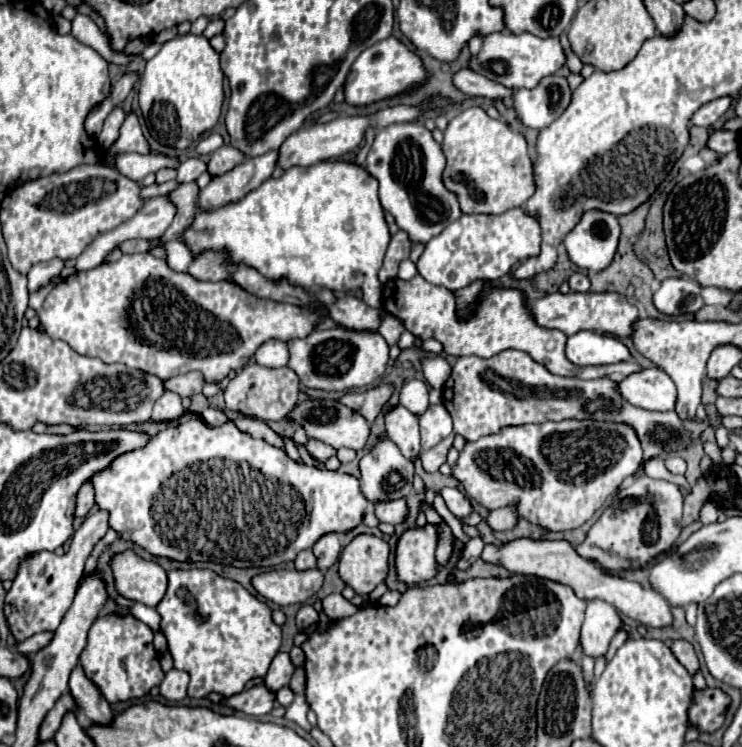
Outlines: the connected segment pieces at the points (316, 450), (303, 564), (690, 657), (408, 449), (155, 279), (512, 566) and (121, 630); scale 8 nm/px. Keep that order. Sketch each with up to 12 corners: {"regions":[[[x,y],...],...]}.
{"regions":[[[308,439],[308,449],[318,461],[336,455],[336,449],[322,441]],[[310,549],[296,557],[296,569],[306,571],[316,567],[316,557]],[[685,640],[670,645],[674,657],[688,669],[698,673],[698,659],[692,645]],[[398,405],[386,433],[410,461],[420,457],[418,419]],[[152,253],[62,279],[80,355],[208,383],[326,319]],[[568,541],[486,545],[482,559],[570,585],[646,627],[670,627],[670,603],[606,575]],[[94,621],[80,667],[108,703],[160,685],[152,629]]]}

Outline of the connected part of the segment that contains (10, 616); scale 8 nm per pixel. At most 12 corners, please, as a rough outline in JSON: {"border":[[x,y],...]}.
{"border":[[90,513],[68,553],[20,565],[6,593],[10,631],[56,631],[94,545],[110,527]]}

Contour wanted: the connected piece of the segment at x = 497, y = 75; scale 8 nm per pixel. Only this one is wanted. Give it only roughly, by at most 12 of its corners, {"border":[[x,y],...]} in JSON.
{"border":[[490,33],[468,67],[532,89],[564,65],[558,37]]}

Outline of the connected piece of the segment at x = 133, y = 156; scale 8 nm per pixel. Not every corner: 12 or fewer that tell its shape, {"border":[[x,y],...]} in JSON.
{"border":[[120,153],[114,159],[118,173],[142,181],[162,167],[178,167],[162,155]]}

